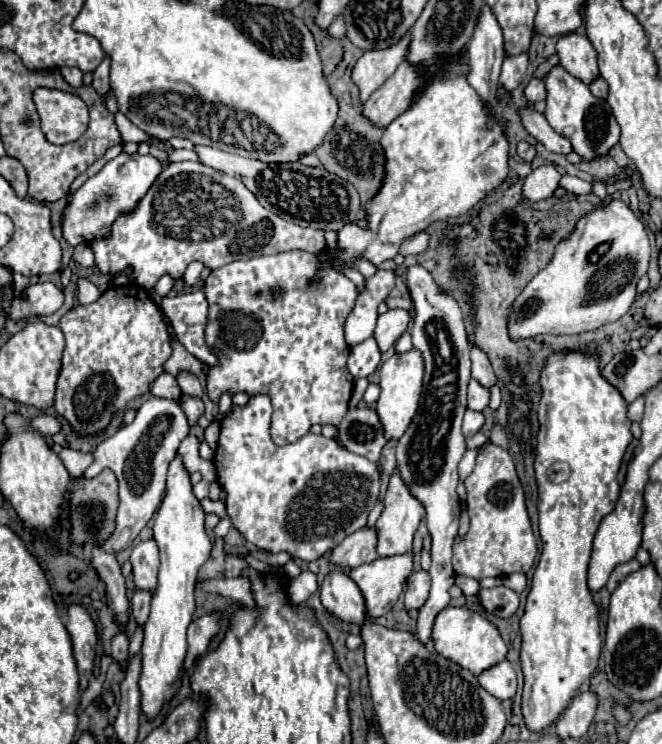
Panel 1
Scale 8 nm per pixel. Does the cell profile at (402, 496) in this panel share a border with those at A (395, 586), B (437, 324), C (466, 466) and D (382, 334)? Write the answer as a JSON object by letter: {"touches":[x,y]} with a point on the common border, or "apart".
{"A":{"touches":[394,555]},"B":{"touches":[410,491]},"C":"apart","D":"apart"}

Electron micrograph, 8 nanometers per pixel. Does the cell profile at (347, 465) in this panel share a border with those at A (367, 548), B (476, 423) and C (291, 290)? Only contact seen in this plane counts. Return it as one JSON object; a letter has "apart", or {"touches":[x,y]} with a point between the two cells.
{"A":{"touches":[345,538]},"B":"apart","C":{"touches":[270,422]}}

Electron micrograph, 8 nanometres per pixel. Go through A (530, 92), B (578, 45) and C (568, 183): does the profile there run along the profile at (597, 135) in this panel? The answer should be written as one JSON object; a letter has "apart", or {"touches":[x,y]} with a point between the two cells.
{"A":{"touches":[545,88]},"B":{"touches":[573,75]},"C":"apart"}

